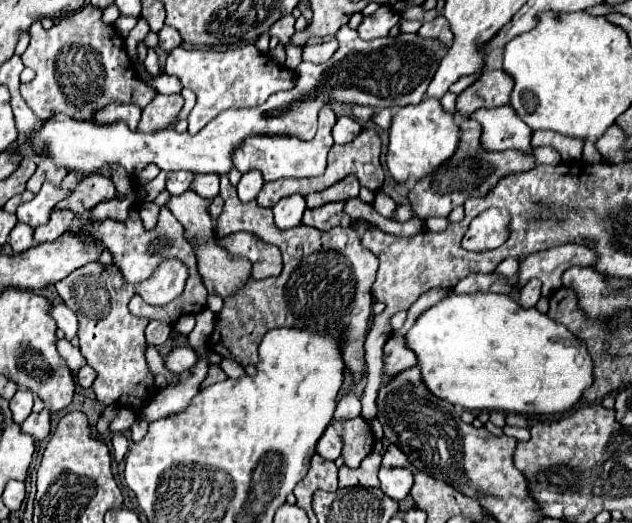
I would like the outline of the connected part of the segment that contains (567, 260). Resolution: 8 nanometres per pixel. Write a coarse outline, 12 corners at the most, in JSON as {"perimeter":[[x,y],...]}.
{"perimeter":[[559,245],[519,259],[521,287],[537,277],[543,297],[561,287],[573,265],[589,267],[595,251]]}

